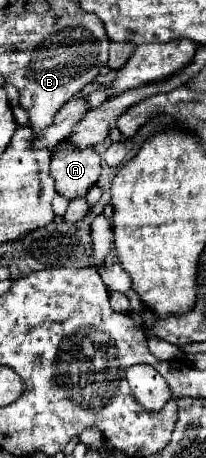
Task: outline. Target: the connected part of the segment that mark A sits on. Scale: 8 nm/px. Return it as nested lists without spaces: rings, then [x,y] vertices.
[[[65,142],[53,148],[51,176],[55,178],[55,190],[69,202],[83,198],[87,190],[97,184],[99,174],[101,156],[95,148],[75,150]]]

